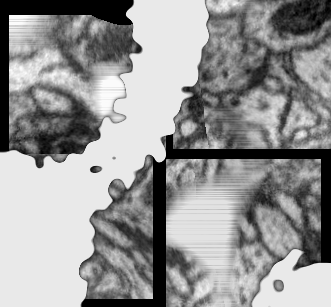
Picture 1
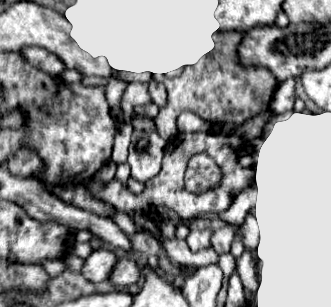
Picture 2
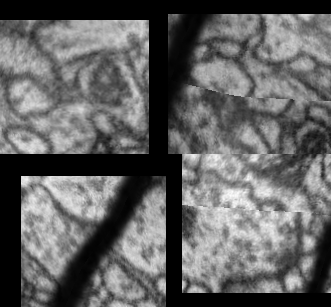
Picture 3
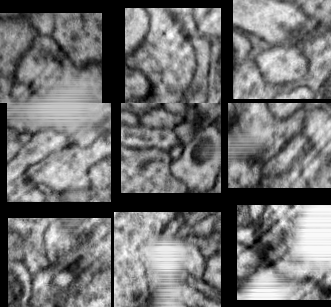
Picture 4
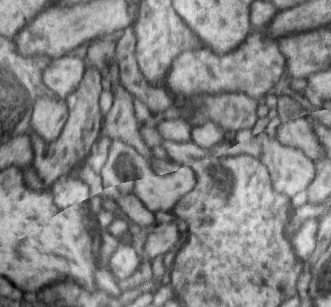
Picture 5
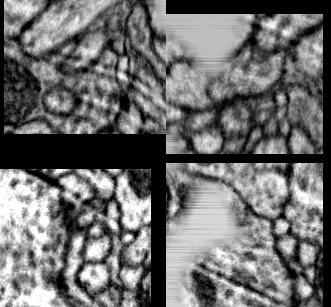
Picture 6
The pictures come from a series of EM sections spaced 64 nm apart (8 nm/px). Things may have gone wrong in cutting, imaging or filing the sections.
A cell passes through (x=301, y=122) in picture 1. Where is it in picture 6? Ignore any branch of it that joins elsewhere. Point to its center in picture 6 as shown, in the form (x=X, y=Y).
(x=301, y=108)

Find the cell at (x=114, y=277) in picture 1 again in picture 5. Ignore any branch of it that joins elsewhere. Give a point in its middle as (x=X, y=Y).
(x=165, y=237)

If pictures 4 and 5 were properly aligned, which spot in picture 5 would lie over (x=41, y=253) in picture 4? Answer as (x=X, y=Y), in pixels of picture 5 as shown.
(x=300, y=247)

